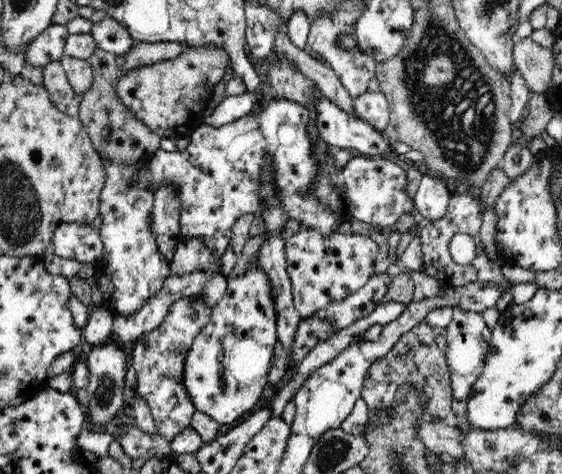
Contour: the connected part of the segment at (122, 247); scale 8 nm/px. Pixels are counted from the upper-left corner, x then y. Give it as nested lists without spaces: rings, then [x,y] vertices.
[[[103,160],[103,165],[107,173],[99,208],[104,218],[99,232],[103,237],[103,254],[94,263],[95,276],[104,294],[104,306],[117,315],[130,316],[161,290],[165,279],[171,274],[168,260],[157,248],[154,234],[149,230],[148,218],[153,204],[153,192],[128,186],[128,178],[136,177],[142,162],[117,166]]]

